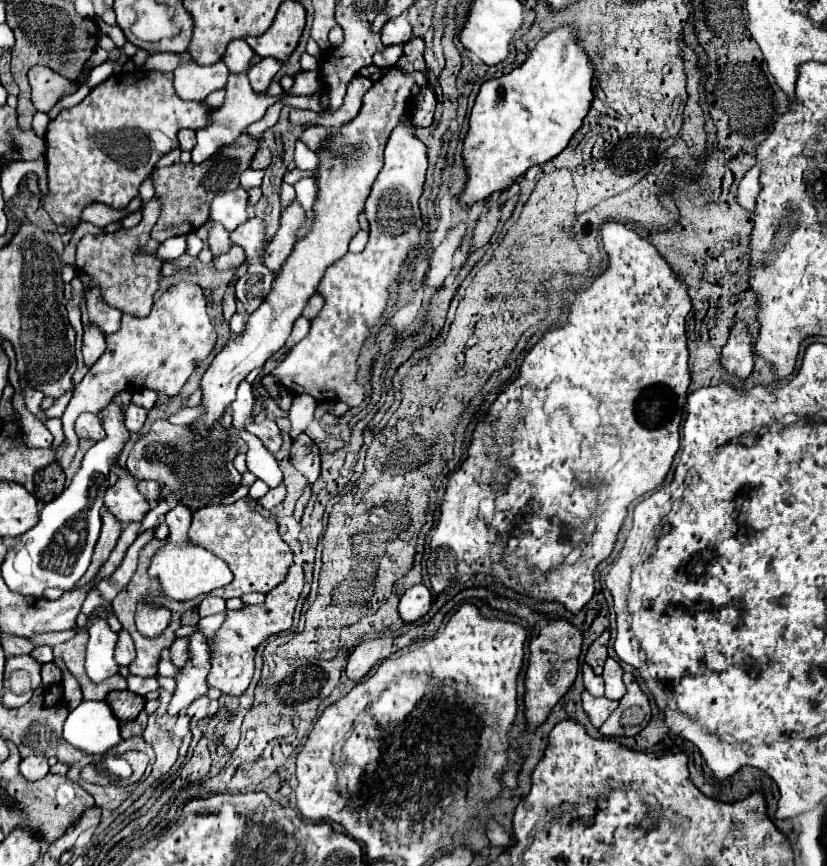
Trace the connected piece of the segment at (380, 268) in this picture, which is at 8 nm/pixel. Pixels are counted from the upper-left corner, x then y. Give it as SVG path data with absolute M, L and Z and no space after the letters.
M399 124L385 148L385 166L379 172L373 190L365 202L369 220L369 242L363 252L347 252L341 260L327 268L317 292L325 298L325 306L311 320L309 334L295 344L285 360L269 374L275 376L293 394L311 394L317 400L341 400L359 406L367 400L367 388L359 382L357 356L371 328L379 324L391 290L399 280L403 264L411 250L419 248L419 232L423 218L419 198L427 174L427 148Z

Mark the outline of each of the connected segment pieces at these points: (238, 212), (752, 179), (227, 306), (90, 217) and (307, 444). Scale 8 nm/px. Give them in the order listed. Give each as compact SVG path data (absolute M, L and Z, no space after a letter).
M243 188L217 194L209 208L209 218L223 224L229 232L247 220L247 191Z
M753 166L741 180L739 184L739 192L737 192L737 202L747 208L747 210L755 210L755 200L757 194L761 192L761 184L759 184L759 176L761 176L761 168Z
M233 286L227 290L227 294L223 298L223 314L225 314L225 320L229 324L231 316L235 314L235 292L233 292Z
M93 202L93 204L89 204L89 206L83 208L79 222L91 222L91 224L95 224L95 226L99 226L99 228L105 228L107 224L117 222L117 220L123 218L123 216L125 216L125 212L113 210L111 206L101 204L101 202Z
M299 434L297 440L293 440L291 448L293 466L313 484L319 478L319 448L307 434Z

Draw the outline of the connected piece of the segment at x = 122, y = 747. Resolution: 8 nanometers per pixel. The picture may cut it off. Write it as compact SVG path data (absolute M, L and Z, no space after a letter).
M133 736L133 738L129 738L129 740L123 740L113 752L119 756L119 754L123 754L123 752L127 752L127 750L143 750L147 756L149 756L149 768L147 768L147 772L145 772L145 778L149 776L149 770L151 770L151 764L155 762L155 754L153 754L153 748L143 740L143 738L139 738L139 736Z

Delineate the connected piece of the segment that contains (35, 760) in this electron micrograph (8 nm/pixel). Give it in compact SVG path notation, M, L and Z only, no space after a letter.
M27 756L21 760L21 774L27 780L41 780L43 776L47 776L49 772L49 764L45 756Z

